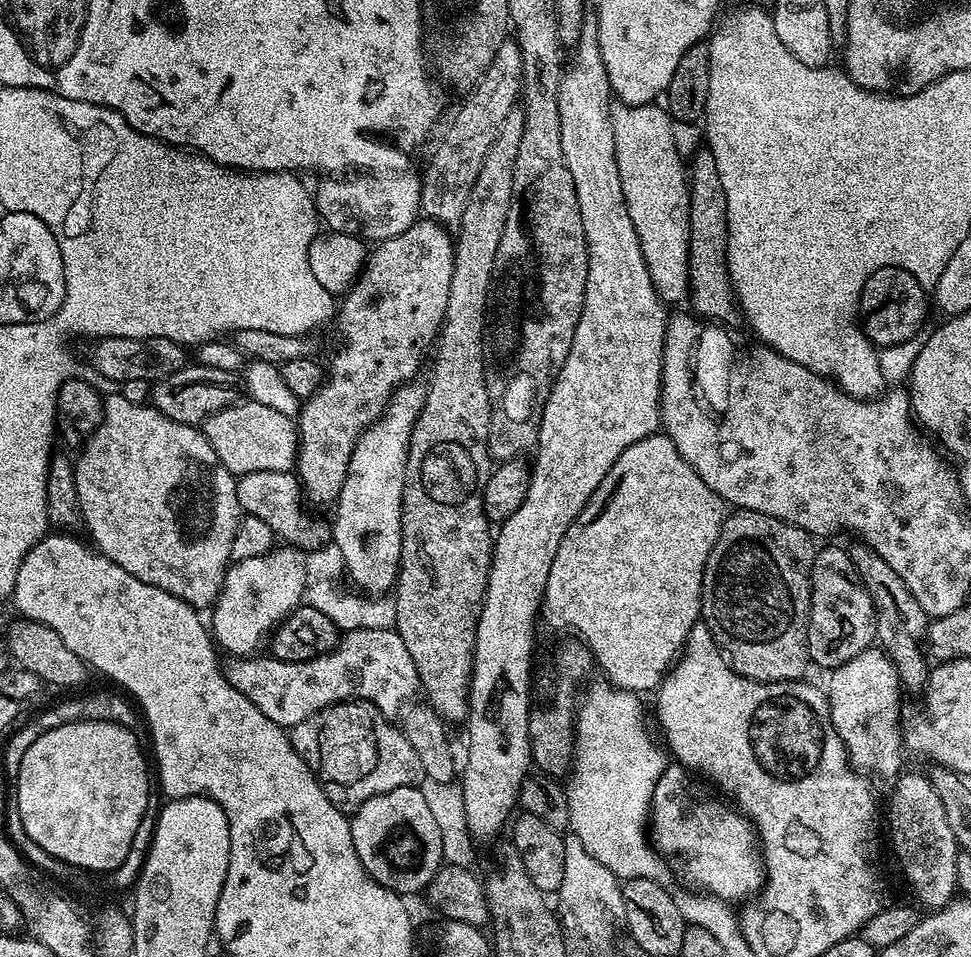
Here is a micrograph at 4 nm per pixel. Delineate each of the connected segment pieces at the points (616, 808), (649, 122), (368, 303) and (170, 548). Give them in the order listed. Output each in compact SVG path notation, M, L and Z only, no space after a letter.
M601 682L601 684L596 684L593 686L592 689L585 691L582 696L582 703L579 705L579 712L576 714L575 718L575 753L574 753L574 759L571 762L571 769L570 769L570 775L567 777L568 784L566 783L566 791L568 794L568 809L570 810L570 818L568 819L568 828L570 829L571 835L574 835L578 838L578 842L582 842L582 846L584 849L590 853L602 866L606 866L606 870L608 873L610 873L613 877L620 876L619 879L621 881L625 880L633 880L634 878L650 878L654 882L658 882L659 884L667 885L669 883L668 881L668 864L669 861L665 859L665 857L659 855L653 847L653 845L650 843L650 836L649 833L646 831L646 829L649 827L650 824L650 809L652 807L652 795L654 794L654 786L658 782L658 778L664 773L664 769L666 767L666 759L664 760L665 753L662 751L660 753L660 748L658 745L655 744L654 741L652 741L652 736L650 733L648 733L648 728L646 725L644 725L644 712L642 709L640 709L640 700L641 697L637 695L637 693L634 692L627 692L626 690L622 690L621 688L613 688L611 684L607 682Z
M655 103L625 107L620 110L624 112L615 113L612 125L618 174L630 222L634 222L654 290L661 300L672 305L689 295L688 176L672 137L674 121L663 107L656 107Z
M427 218L417 219L416 223L411 224L402 234L398 234L389 240L381 240L375 245L376 248L371 249L370 255L367 257L366 263L359 276L356 277L351 288L343 293L341 302L338 304L338 316L340 312L340 332L344 335L344 345L337 350L332 356L332 361L326 364L326 379L315 394L305 399L301 403L298 413L298 431L300 433L300 451L296 454L295 471L298 473L300 487L306 497L307 503L312 504L329 504L335 505L340 498L342 490L342 482L348 477L348 467L350 466L350 454L354 454L354 446L358 442L358 438L378 417L384 413L388 407L388 401L391 400L393 392L409 379L408 376L412 372L412 367L420 360L420 355L424 351L433 347L434 341L437 339L440 325L444 322L444 311L446 310L446 302L450 298L450 278L454 270L454 240L450 235L449 229L443 224L437 224L436 221Z
M112 396L104 400L104 418L96 427L95 432L88 437L83 448L84 453L81 454L80 460L78 456L75 461L74 471L78 486L78 502L82 506L82 514L84 515L83 527L88 528L89 534L92 535L90 537L91 543L103 556L110 558L118 566L122 566L122 570L126 570L126 574L134 574L134 578L138 578L150 586L158 586L162 590L182 598L193 608L204 610L204 607L207 609L209 606L215 605L216 599L220 597L220 588L224 585L224 574L232 560L232 543L236 527L241 522L242 513L236 493L237 477L233 476L230 470L226 470L226 466L219 464L218 454L214 454L203 431L199 427L186 424L174 426L172 420L162 415L157 408L151 406L143 408L140 404L131 404L124 396Z

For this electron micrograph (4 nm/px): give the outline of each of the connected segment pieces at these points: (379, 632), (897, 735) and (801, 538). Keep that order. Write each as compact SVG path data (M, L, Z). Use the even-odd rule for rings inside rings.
M390 628L343 633L334 651L306 662L277 660L271 654L253 654L229 661L223 665L222 671L230 686L234 686L238 694L250 698L270 722L285 730L295 729L298 722L306 722L306 718L331 704L343 704L346 700L366 700L384 717L396 718L421 691L414 658L410 658L406 642L402 642L398 633Z
M879 647L868 648L827 673L828 709L834 730L842 738L853 768L865 773L895 777L901 771L902 716L900 679L892 660Z
M736 510L725 519L720 526L720 533L716 539L716 545L708 555L708 565L704 568L704 581L702 582L702 594L700 595L700 614L703 623L708 625L716 643L720 645L725 657L730 661L732 668L739 676L745 676L748 680L756 680L759 684L782 684L796 682L807 668L810 668L808 658L808 611L812 605L812 548L813 537L807 531L793 524L787 524L773 516L767 516L761 512L745 512Z

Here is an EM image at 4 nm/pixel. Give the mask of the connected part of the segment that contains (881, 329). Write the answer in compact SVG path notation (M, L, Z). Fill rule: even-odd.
M886 266L874 270L860 295L858 312L862 320L864 316L862 331L881 349L904 344L919 334L920 327L928 316L928 304L930 308L929 293L922 287L920 280L914 278L914 274L898 266Z

